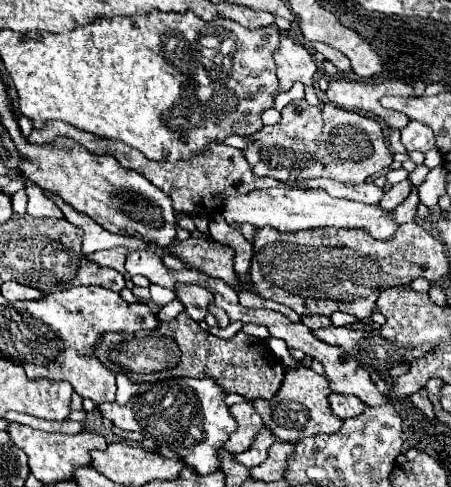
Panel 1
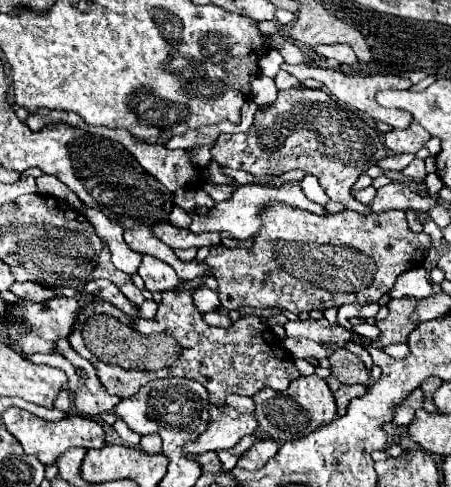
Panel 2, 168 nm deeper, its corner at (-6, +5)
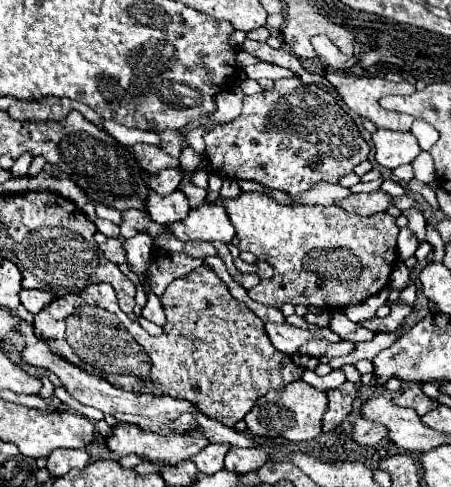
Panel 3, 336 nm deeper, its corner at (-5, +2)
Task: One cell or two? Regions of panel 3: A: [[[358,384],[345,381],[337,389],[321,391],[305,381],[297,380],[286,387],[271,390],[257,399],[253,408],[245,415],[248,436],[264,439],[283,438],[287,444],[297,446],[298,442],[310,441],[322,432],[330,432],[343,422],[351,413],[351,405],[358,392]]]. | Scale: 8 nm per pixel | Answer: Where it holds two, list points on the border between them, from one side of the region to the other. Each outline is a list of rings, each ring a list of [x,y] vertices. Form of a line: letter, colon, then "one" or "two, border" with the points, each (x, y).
A: two, border (326, 392), (327, 405), (321, 419), (322, 431)

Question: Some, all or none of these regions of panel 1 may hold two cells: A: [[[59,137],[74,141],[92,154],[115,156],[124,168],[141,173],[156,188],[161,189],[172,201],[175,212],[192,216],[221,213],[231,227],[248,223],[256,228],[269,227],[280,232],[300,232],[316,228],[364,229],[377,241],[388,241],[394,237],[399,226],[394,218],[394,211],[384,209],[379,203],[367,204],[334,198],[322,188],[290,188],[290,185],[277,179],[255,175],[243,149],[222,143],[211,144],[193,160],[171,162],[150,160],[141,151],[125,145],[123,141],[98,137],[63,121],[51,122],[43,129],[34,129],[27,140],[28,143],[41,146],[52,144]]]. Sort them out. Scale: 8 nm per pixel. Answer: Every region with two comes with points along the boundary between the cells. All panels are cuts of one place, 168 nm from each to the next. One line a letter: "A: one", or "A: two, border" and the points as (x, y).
A: two, border (291, 188), (255, 188), (246, 194), (229, 197), (223, 205), (223, 213)

